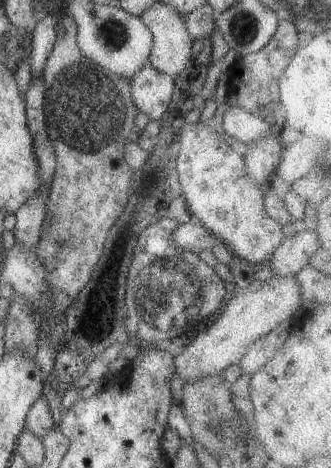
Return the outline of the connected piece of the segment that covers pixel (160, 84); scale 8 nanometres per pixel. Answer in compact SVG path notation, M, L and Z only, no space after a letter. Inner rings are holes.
M147 63L129 80L135 108L148 120L159 120L169 108L174 89L173 77L160 73Z

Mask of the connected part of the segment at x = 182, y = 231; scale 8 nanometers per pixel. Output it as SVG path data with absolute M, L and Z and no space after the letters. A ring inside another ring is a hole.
M196 221L177 225L172 232L172 239L183 252L191 251L196 255L201 255L203 250L211 251L217 243L222 243L219 238Z

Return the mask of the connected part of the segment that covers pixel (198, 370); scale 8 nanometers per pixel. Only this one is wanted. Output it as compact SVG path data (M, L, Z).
M273 274L258 290L235 292L223 308L222 314L217 316L210 326L195 331L190 336L190 343L182 348L179 355L174 356L174 373L182 382L191 382L201 376L222 377L222 371L231 367L231 364L238 365L256 339L273 332L279 323L296 315L301 302L298 282L291 275L280 277Z

